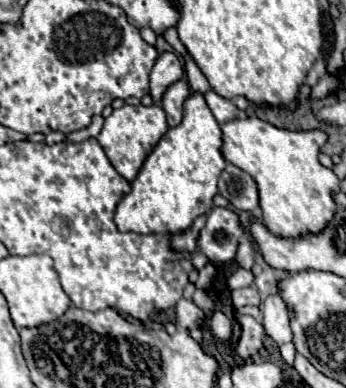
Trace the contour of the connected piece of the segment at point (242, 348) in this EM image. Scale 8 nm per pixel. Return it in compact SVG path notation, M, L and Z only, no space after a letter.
M240 316L238 324L242 328L242 336L238 340L236 352L240 358L250 360L262 348L262 338L266 336L266 332L264 332L264 326L252 316Z

